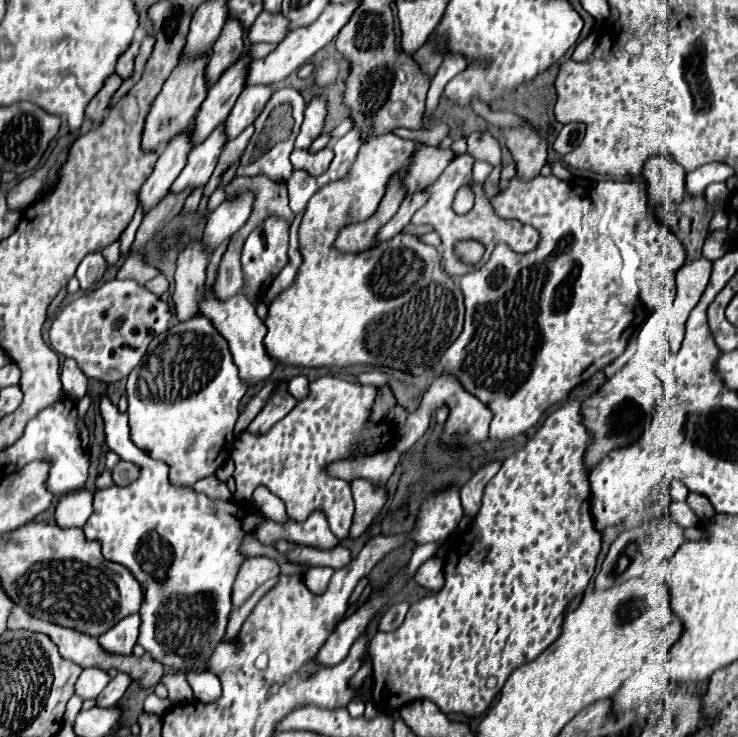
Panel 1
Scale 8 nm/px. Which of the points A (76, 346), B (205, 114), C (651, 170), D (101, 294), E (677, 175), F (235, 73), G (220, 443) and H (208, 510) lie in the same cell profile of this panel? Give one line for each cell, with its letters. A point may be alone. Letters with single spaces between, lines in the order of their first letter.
A D
B F
C E
G
H

